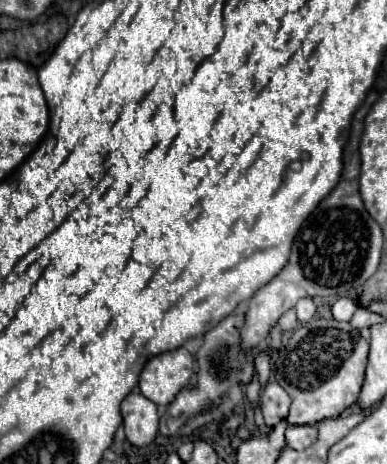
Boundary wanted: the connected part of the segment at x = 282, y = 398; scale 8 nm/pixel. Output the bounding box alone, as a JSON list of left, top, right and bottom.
[261,383,291,427]

